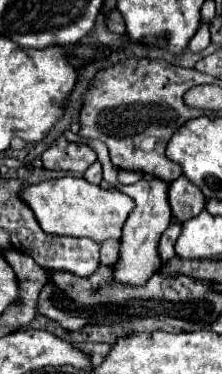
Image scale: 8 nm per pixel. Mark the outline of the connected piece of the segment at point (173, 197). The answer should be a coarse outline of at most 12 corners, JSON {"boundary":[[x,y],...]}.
{"boundary":[[185,177],[169,181],[171,213],[183,223],[205,209],[203,193]]}

